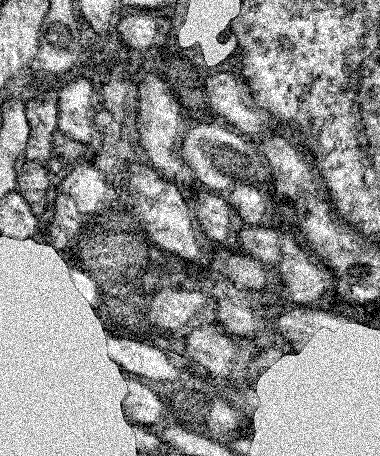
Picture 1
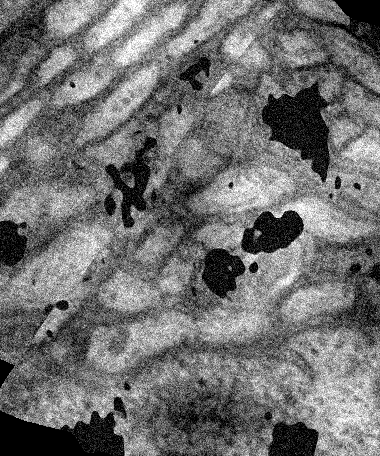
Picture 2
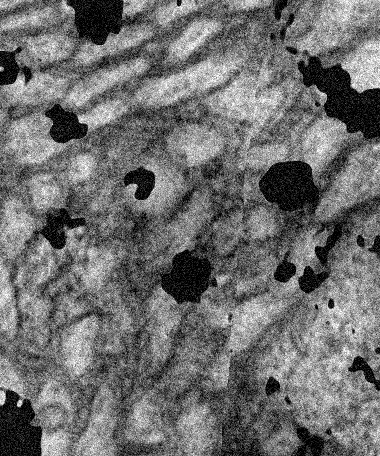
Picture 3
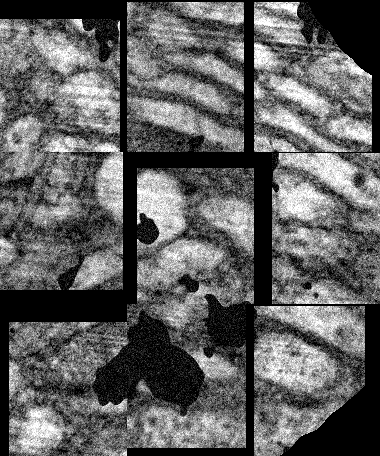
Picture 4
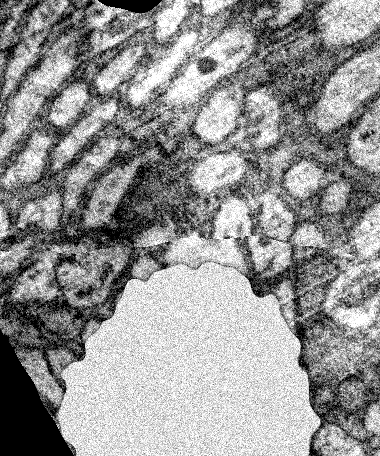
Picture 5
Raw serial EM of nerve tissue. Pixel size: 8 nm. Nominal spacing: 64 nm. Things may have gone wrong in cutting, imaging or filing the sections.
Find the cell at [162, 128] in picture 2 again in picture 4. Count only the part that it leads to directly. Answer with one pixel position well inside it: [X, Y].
[235, 217]

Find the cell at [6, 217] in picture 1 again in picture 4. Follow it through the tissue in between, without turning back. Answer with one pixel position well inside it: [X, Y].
[22, 135]

